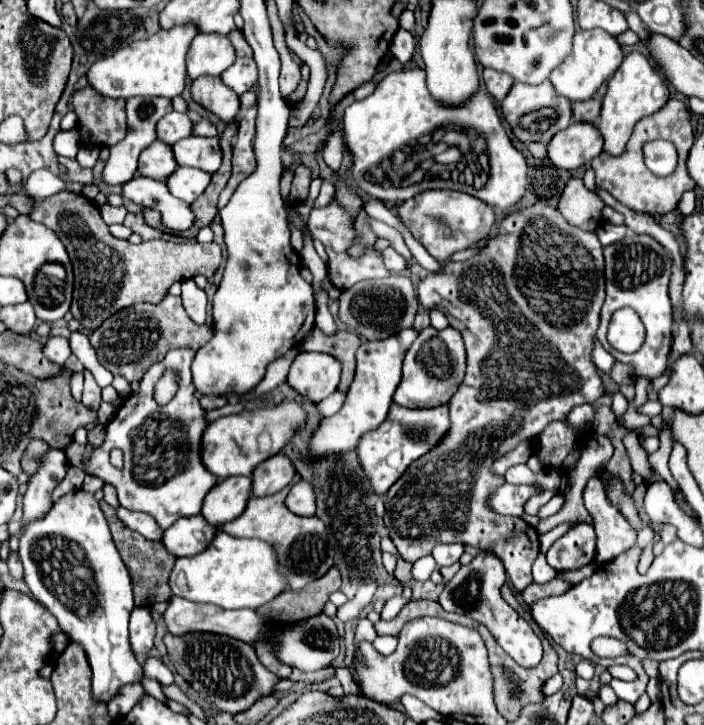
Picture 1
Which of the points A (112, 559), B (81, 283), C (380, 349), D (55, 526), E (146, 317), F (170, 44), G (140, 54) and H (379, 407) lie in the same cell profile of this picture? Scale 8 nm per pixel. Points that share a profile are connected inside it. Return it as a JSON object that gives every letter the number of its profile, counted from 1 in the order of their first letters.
{"A":1,"B":2,"C":3,"D":1,"E":4,"F":5,"G":5,"H":3}

